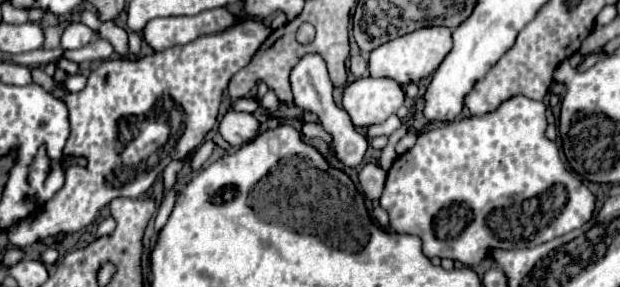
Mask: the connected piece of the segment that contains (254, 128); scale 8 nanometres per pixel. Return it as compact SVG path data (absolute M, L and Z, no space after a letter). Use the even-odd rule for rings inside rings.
M230 109L218 125L218 133L230 143L230 145L242 145L246 141L250 141L252 137L256 137L260 123L250 115L250 113L242 113L242 111L234 111Z

